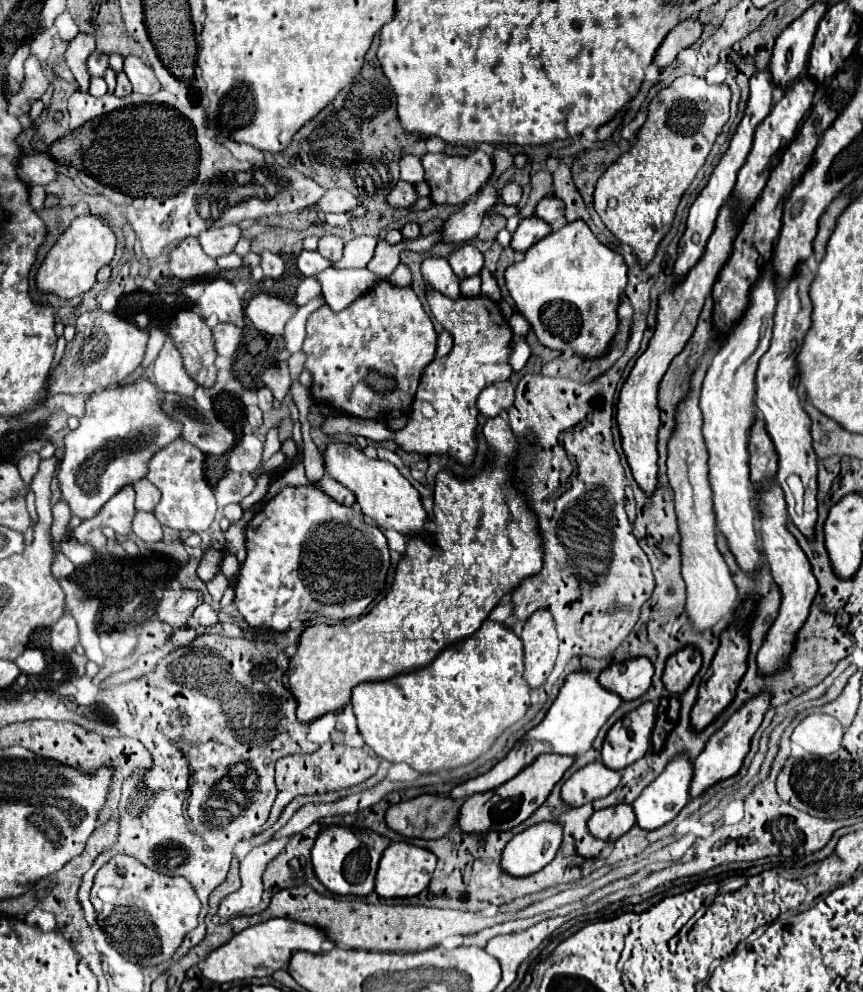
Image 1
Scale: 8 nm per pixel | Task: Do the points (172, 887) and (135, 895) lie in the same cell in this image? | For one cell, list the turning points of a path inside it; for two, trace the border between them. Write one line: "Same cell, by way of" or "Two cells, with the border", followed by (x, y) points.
Same cell, by way of (137, 896)

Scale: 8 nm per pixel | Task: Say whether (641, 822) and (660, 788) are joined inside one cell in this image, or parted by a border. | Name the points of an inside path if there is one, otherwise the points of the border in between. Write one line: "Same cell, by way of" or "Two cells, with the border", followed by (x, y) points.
Same cell, by way of (647, 800)

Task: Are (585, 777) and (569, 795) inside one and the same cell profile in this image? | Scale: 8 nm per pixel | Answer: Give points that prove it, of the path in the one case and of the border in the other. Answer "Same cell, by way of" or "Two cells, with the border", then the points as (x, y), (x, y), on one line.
Same cell, by way of (576, 787)

